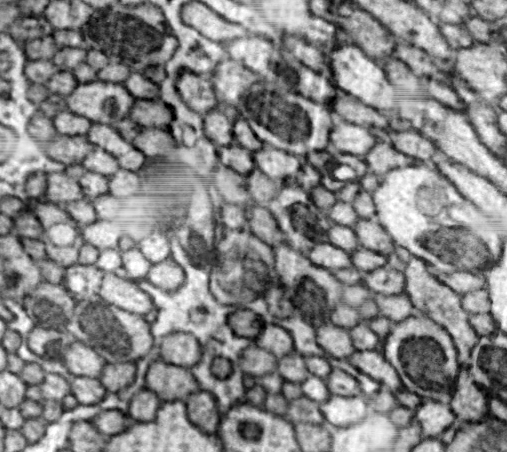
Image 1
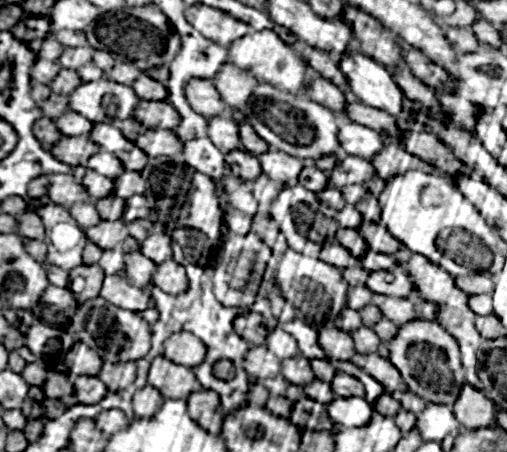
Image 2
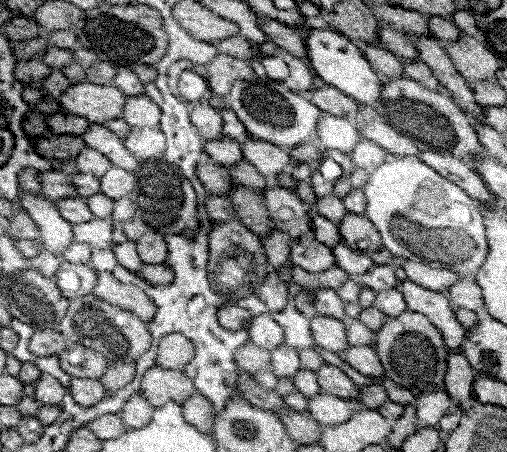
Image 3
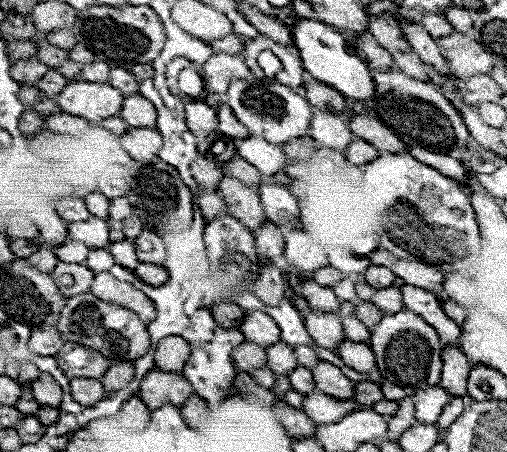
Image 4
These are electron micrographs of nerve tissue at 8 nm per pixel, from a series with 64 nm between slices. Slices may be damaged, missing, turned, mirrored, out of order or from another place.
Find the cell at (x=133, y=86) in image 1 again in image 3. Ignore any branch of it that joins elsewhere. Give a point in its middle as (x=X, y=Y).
(x=125, y=80)

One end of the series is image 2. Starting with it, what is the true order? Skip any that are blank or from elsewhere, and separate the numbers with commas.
2, 1, 3, 4

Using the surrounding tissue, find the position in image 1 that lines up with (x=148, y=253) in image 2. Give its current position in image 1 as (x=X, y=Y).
(x=148, y=253)

